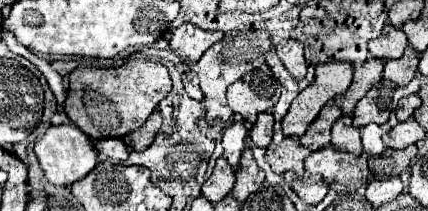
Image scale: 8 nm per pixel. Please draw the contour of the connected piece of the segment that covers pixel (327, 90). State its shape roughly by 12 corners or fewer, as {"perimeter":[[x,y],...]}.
{"perimeter":[[348,61],[316,65],[314,81],[282,119],[284,135],[304,135],[320,109],[346,93]]}

